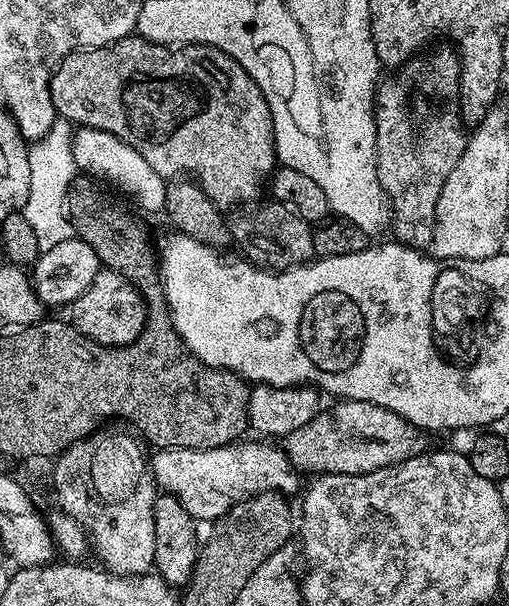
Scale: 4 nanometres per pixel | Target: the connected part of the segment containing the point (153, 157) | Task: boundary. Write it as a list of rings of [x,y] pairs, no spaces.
[[[132,35],[100,49],[82,49],[76,53],[70,53],[55,69],[55,74],[51,77],[51,98],[56,114],[62,120],[71,122],[75,127],[100,129],[109,131],[109,135],[117,135],[122,141],[129,143],[129,147],[133,147],[133,151],[137,151],[141,155],[141,159],[145,159],[145,163],[149,163],[149,167],[153,167],[153,171],[157,171],[164,179],[190,175],[203,188],[205,195],[209,195],[209,199],[213,199],[213,203],[220,207],[228,207],[227,205],[247,207],[258,202],[264,196],[262,193],[265,193],[265,186],[277,168],[275,133],[271,130],[269,103],[265,99],[261,87],[257,87],[257,83],[248,75],[245,67],[241,67],[241,63],[237,63],[237,59],[225,55],[225,51],[221,51],[217,47],[208,45],[168,47],[155,45],[151,41],[146,41],[144,37]]]

